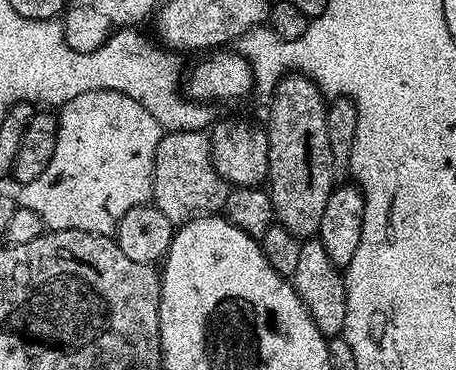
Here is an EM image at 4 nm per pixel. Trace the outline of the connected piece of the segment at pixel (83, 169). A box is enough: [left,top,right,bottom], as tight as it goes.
[19,90,161,235]

